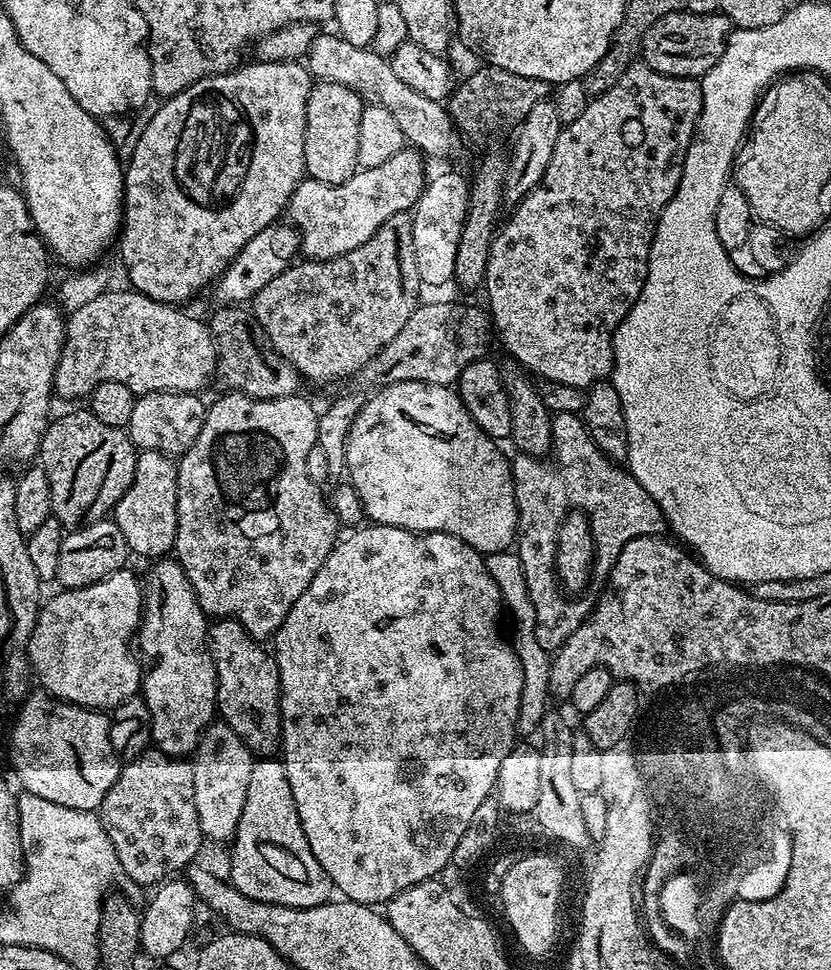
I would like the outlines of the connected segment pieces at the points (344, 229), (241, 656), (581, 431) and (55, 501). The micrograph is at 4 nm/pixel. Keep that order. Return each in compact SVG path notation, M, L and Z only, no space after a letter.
M405 146L382 166L360 168L341 184L301 180L286 209L287 219L300 234L301 253L314 260L341 256L365 244L386 218L415 208L426 183L424 163L421 153Z
M220 618L216 621L213 621L208 627L208 653L211 656L211 660L215 666L215 680L216 680L216 703L217 711L223 720L223 723L231 726L231 729L234 730L243 742L249 749L260 756L269 755L275 746L279 745L281 741L280 735L280 671L277 669L277 664L275 659L271 656L271 653L268 653L263 649L264 646L259 642L253 639L251 635L241 626L236 620L229 620L227 618Z
M558 412L558 413L555 413L555 415L553 415L553 417L552 417L552 451L550 453L549 460L538 457L538 456L525 456L523 454L516 454L511 457L510 463L512 465L512 481L514 482L514 498L516 499L516 535L517 535L517 537L514 541L514 551L515 551L517 558L522 562L522 574L526 578L526 590L530 594L530 598L532 600L552 600L552 588L554 587L554 585L556 585L558 583L557 578L556 578L556 539L558 538L558 530L560 529L560 523L562 523L564 521L564 518L565 518L565 516L568 515L570 509L579 510L579 511L583 512L584 515L587 516L588 521L590 522L590 526L592 527L592 541L594 542L594 546L596 547L596 558L595 558L595 561L592 566L592 578L591 578L591 581L586 589L587 595L589 595L589 594L592 595L592 598L599 597L600 593L604 591L604 586L605 586L605 584L608 583L608 575L610 574L610 570L614 566L614 562L618 558L618 554L622 554L622 546L626 546L626 542L630 542L636 536L664 536L665 535L666 521L664 518L664 511L662 509L660 509L660 507L658 506L658 502L654 502L654 498L650 498L650 494L648 493L648 491L645 488L643 488L641 486L641 484L639 484L639 482L635 480L635 478L633 478L632 473L628 471L627 467L619 466L617 464L617 461L611 460L611 458L609 456L607 456L606 454L602 454L602 450L598 450L596 448L596 443L594 443L594 441L592 441L588 431L584 429L583 419L581 419L581 417L579 415L577 415L577 413Z
M90 410L68 412L49 423L40 439L39 463L50 478L52 515L66 530L105 519L134 482L138 449L123 428L106 426Z

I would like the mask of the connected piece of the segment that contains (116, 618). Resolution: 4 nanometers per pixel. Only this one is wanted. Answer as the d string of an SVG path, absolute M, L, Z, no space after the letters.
M131 567L119 568L114 574L102 578L102 582L94 582L90 586L81 588L69 588L57 591L57 596L52 601L45 603L38 614L38 622L34 626L34 634L28 643L28 662L31 671L36 671L36 676L40 679L39 687L47 692L49 696L63 700L65 704L76 704L79 708L95 708L97 710L111 710L117 708L119 704L126 700L131 700L141 691L142 669L138 663L137 653L134 651L134 637L140 627L140 613L144 607L144 590L141 577L135 576L131 572Z

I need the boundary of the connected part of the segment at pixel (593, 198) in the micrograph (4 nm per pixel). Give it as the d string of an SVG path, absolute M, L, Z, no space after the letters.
M637 62L632 64L622 78L610 90L601 96L589 99L585 112L574 122L563 125L558 134L558 143L554 146L554 154L550 154L550 166L546 166L546 174L542 174L542 182L526 194L520 204L511 209L512 217L499 225L498 231L492 237L492 249L486 266L486 274L482 285L483 291L488 291L490 309L490 324L500 335L509 357L515 360L525 372L540 380L550 382L566 382L566 386L574 386L587 390L594 384L599 384L612 370L612 339L616 327L626 318L626 314L634 306L648 273L650 246L656 233L656 224L660 221L662 210L674 198L678 190L678 182L682 178L684 159L692 136L696 132L696 123L700 121L702 110L702 90L700 80L687 76L667 76L658 74L650 65Z

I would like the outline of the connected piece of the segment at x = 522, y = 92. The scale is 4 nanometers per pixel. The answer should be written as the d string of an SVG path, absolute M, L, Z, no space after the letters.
M480 66L464 81L457 83L451 96L446 101L450 118L456 129L465 137L488 136L491 132L500 132L503 128L515 129L521 120L530 114L530 110L538 102L549 99L550 86L545 80L526 78L522 74L510 74L510 70L502 70L491 66Z

